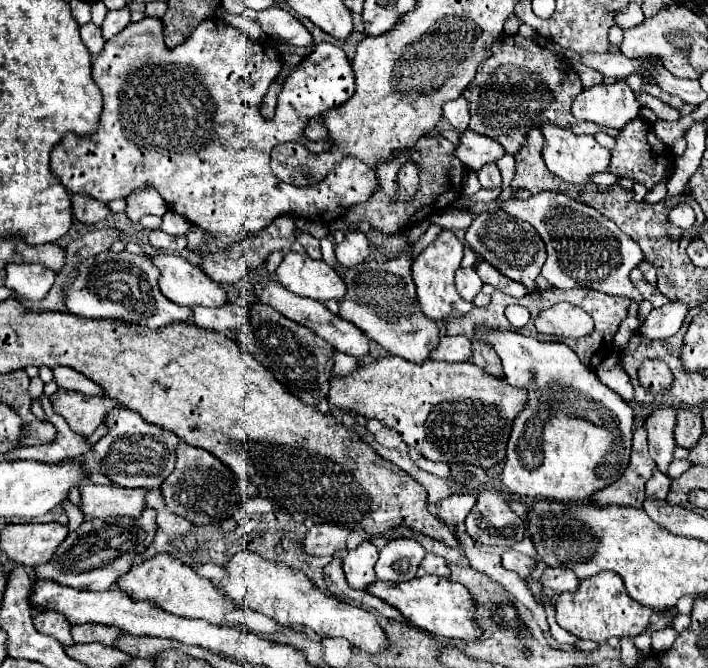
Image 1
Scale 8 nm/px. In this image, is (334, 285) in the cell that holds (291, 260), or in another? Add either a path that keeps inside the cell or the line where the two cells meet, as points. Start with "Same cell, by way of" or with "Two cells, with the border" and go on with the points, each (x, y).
Same cell, by way of (299, 281)

